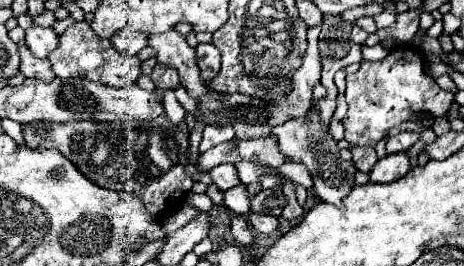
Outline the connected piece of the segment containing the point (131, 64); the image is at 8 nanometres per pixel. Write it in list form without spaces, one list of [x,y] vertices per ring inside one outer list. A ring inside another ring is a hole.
[[[85,21],[75,23],[61,35],[61,43],[55,51],[49,53],[49,61],[53,65],[53,73],[61,79],[83,77],[111,87],[131,87],[137,83],[137,77],[141,75],[139,57],[127,57],[119,53],[119,49],[115,49],[109,39],[101,39],[99,35],[95,35]]]

